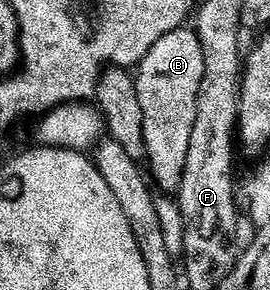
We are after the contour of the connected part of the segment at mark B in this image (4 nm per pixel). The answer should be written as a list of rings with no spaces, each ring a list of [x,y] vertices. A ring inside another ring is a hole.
[[[180,28],[161,36],[139,61],[134,75],[141,112],[145,112],[145,166],[150,181],[163,189],[160,191],[178,191],[183,183],[189,139],[193,137],[193,124],[197,121],[201,76],[205,76],[205,56],[201,56],[201,40],[191,28]]]

